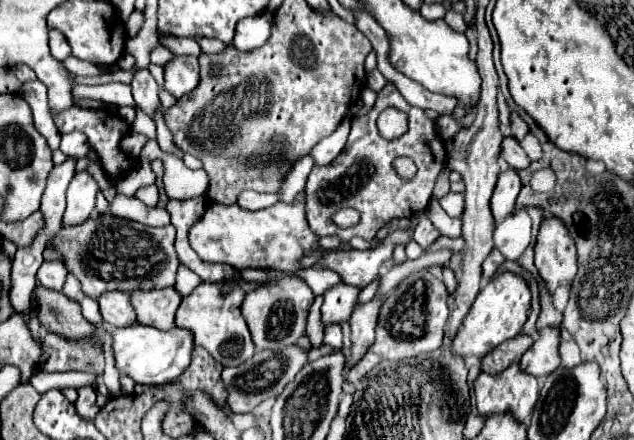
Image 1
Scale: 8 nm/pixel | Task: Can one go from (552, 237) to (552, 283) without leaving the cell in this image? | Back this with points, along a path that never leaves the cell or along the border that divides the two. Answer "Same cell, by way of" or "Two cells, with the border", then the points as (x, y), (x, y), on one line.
Same cell, by way of (552, 261)

